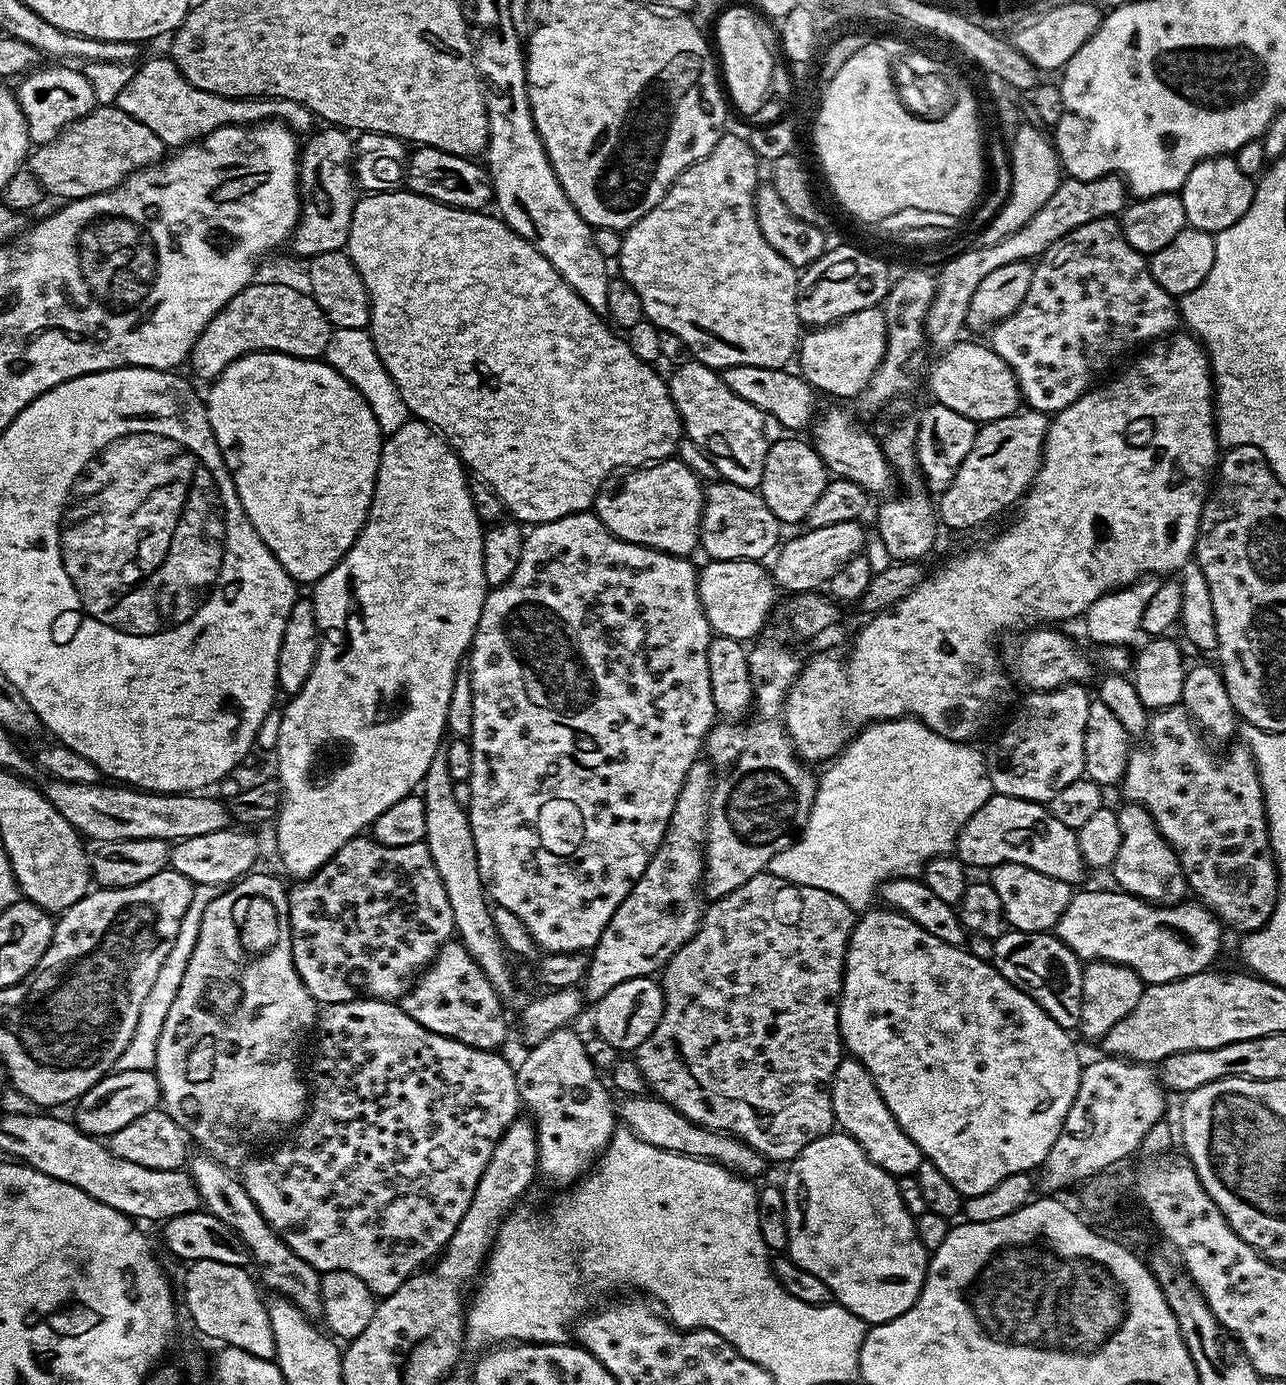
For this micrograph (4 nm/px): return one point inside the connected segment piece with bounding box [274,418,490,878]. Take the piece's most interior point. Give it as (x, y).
(396, 615)

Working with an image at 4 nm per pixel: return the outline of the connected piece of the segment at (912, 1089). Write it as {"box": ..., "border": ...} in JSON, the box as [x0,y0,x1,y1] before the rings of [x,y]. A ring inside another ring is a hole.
{"box":[840,906,1082,1198],"border":[[[872,906],[857,919],[852,936],[848,939],[848,953],[844,955],[844,985],[840,991],[840,1039],[847,1055],[853,1060],[860,1060],[866,1070],[870,1070],[870,1078],[874,1078],[874,1086],[878,1086],[878,1094],[882,1094],[882,1102],[890,1106],[890,1114],[898,1118],[898,1126],[914,1138],[920,1153],[927,1163],[938,1166],[946,1178],[967,1198],[974,1194],[986,1194],[990,1186],[998,1186],[1002,1178],[1010,1178],[1010,1174],[1032,1172],[1044,1163],[1046,1154],[1050,1154],[1050,1146],[1058,1138],[1062,1130],[1062,1122],[1066,1122],[1066,1114],[1070,1114],[1070,1106],[1078,1094],[1078,1082],[1082,1071],[1082,1059],[1076,1053],[1076,1044],[1071,1040],[1069,1029],[1058,1026],[1034,998],[1030,998],[1022,990],[1018,990],[989,961],[974,958],[967,947],[955,948],[942,938],[934,938],[934,934],[926,934],[918,922],[906,918],[902,913],[887,906]]]}

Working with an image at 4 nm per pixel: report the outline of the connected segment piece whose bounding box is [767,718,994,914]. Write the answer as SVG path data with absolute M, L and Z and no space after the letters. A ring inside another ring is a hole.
M915 718L869 723L823 769L803 832L790 847L770 858L767 871L795 884L835 892L853 912L863 913L887 880L919 877L929 860L949 855L964 823L994 795L985 753L972 747L976 746L946 739ZM788 864L793 864L796 872L791 872Z

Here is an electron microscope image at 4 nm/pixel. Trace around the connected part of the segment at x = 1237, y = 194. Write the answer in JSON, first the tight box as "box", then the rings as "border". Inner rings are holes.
{"box":[1178,155,1255,234],"border":[[[1226,155],[1212,156],[1198,162],[1194,170],[1190,170],[1178,195],[1182,210],[1186,210],[1187,227],[1215,234],[1234,226],[1234,222],[1238,222],[1238,218],[1242,218],[1246,210],[1250,210],[1250,202],[1254,202],[1255,193],[1253,177],[1242,174],[1242,170],[1238,170],[1236,159]]]}

